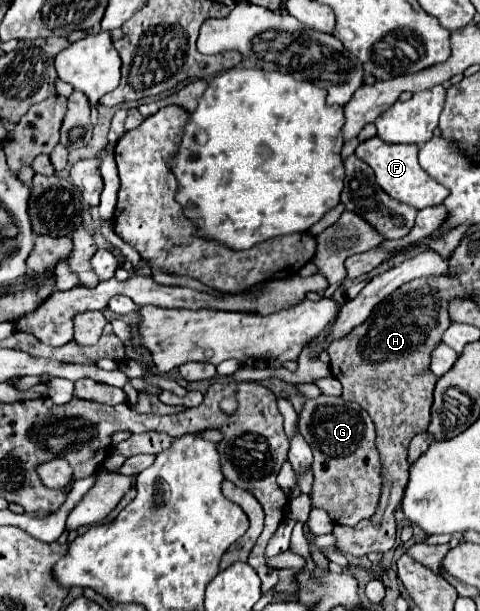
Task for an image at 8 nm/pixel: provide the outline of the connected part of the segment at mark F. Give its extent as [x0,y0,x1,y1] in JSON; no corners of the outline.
[355,137,447,209]

